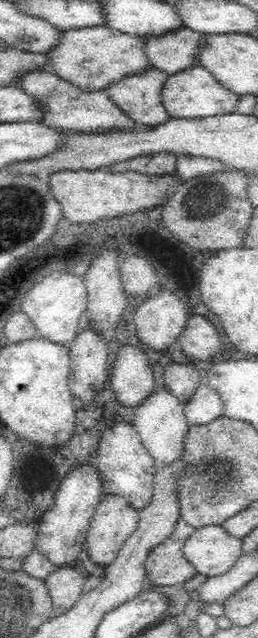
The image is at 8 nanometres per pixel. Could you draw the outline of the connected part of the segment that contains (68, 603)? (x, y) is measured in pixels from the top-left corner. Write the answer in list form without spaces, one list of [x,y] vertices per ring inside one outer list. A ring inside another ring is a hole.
[[[71,564],[60,568],[55,568],[45,579],[47,594],[53,602],[53,617],[57,617],[77,603],[79,597],[84,592],[83,583],[85,583],[83,574],[78,568]]]

